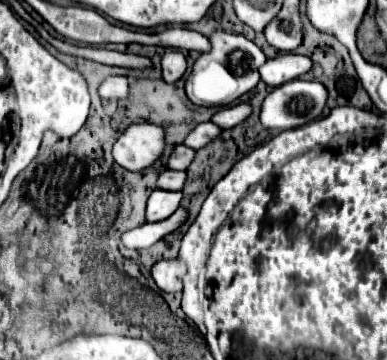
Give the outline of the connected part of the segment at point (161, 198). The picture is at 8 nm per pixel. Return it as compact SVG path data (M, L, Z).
M154 190L148 198L148 210L146 220L148 222L160 222L172 216L182 200L182 192L166 192L166 190Z

